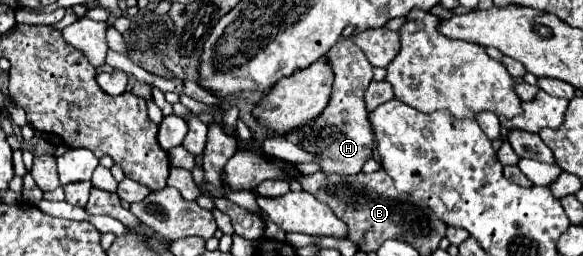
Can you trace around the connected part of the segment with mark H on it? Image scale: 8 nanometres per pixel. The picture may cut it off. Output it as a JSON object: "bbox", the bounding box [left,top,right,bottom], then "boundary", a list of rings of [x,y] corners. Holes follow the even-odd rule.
{"bbox":[304,29,374,175],"boundary":[[[344,29],[340,41],[332,45],[332,49],[324,55],[324,59],[332,65],[334,83],[332,83],[332,97],[326,105],[326,109],[320,113],[320,117],[312,123],[312,137],[308,137],[308,143],[304,141],[304,151],[318,157],[318,165],[322,173],[338,173],[338,175],[356,175],[360,173],[362,165],[372,157],[374,141],[370,133],[368,123],[368,109],[364,103],[364,93],[372,81],[372,63],[360,53],[358,45],[350,41],[352,29]],[[330,127],[326,137],[322,137],[322,129]]]}

